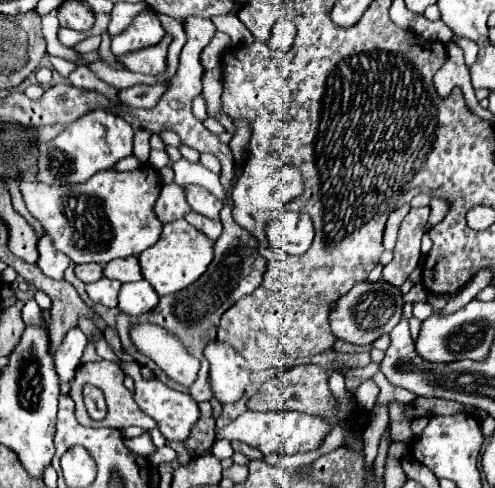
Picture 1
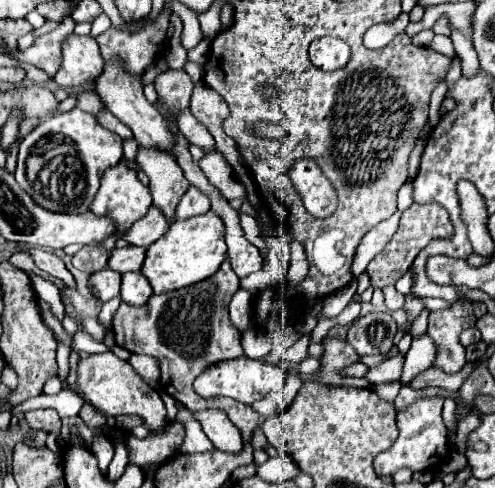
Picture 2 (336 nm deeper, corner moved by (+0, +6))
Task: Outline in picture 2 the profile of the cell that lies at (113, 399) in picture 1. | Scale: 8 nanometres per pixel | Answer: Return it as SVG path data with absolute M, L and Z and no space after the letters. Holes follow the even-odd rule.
M112 352L90 354L88 358L80 360L80 364L78 364L78 386L86 394L86 398L92 402L92 406L98 408L104 414L110 414L110 416L118 416L118 414L140 416L144 420L144 426L152 434L164 432L164 428L168 426L166 406L164 406L160 394L152 386L148 386L128 362L116 358Z

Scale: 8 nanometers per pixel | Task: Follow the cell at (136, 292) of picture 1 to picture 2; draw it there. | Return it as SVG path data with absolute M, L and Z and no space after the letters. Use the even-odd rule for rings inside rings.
M128 272L122 274L122 292L120 292L122 300L126 304L132 306L142 306L148 302L148 298L152 296L152 288L150 282L144 278L142 272Z

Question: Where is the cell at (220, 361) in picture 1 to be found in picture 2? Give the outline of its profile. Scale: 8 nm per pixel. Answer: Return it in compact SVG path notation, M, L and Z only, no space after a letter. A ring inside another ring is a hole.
M236 358L236 360L228 360L216 366L210 366L206 372L202 372L196 382L194 382L194 390L196 394L200 394L202 398L216 398L216 396L226 396L226 398L234 398L242 404L254 404L256 400L264 398L266 394L270 394L270 390L278 388L278 382L284 386L286 376L282 374L282 370L278 366L260 362L260 360L250 360L250 358Z

